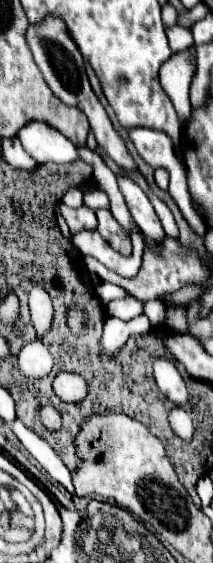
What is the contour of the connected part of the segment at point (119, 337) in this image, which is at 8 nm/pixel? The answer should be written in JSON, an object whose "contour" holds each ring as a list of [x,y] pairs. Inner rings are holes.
{"contour":[[[140,314],[127,322],[116,317],[108,317],[107,323],[103,326],[100,347],[108,354],[120,352],[120,348],[126,344],[126,340],[134,334],[144,334],[150,330],[150,320],[146,314]]]}

